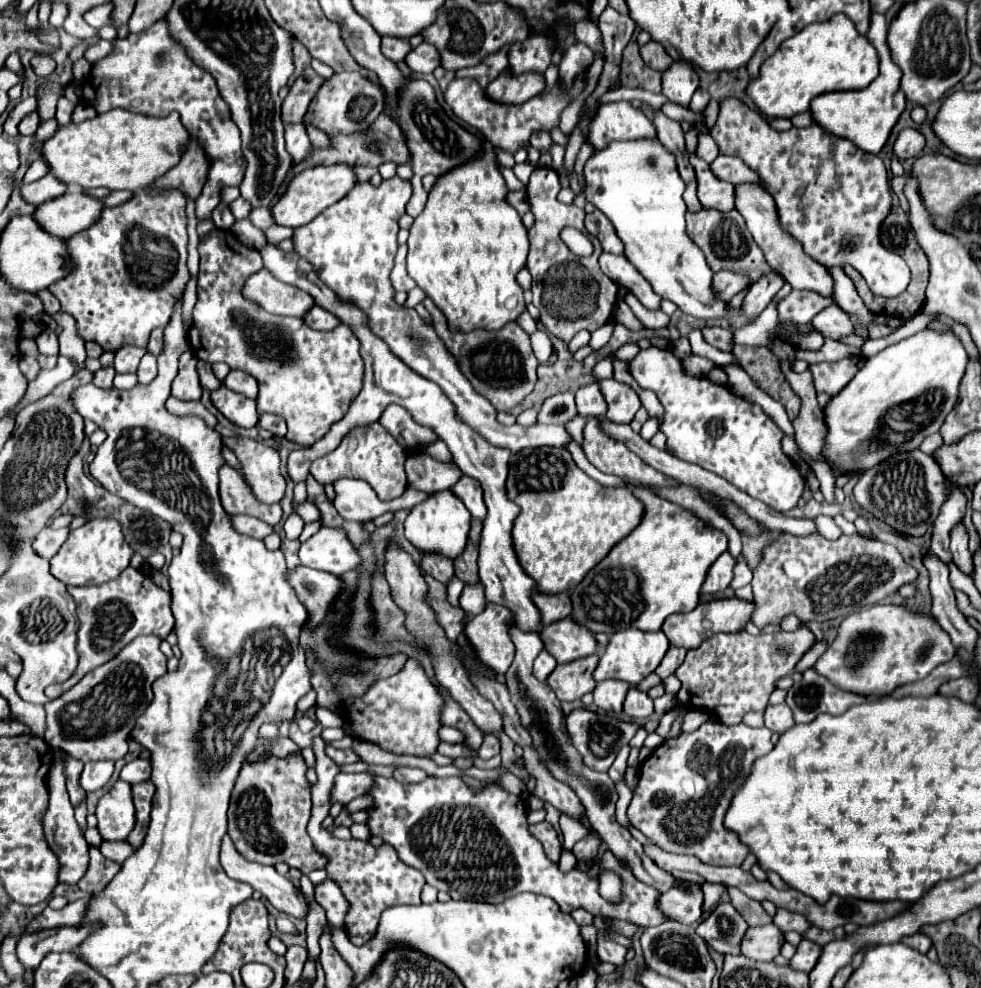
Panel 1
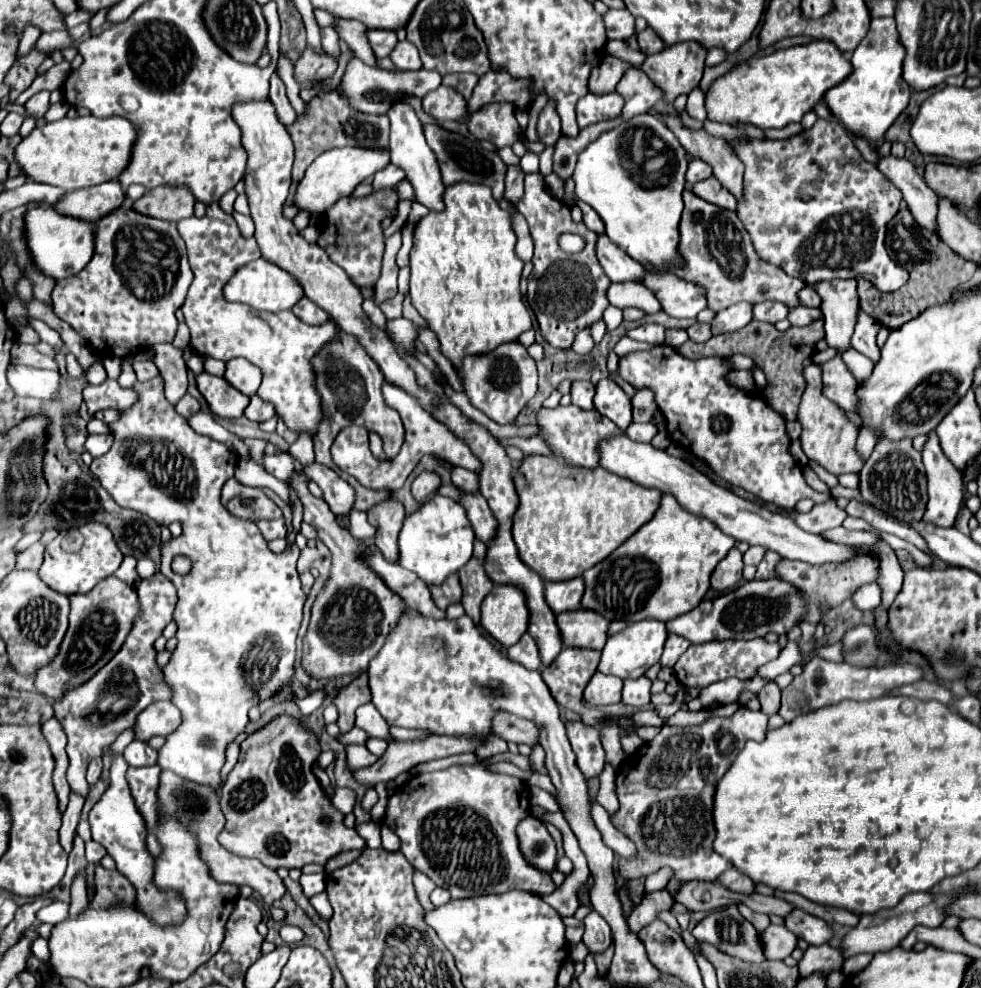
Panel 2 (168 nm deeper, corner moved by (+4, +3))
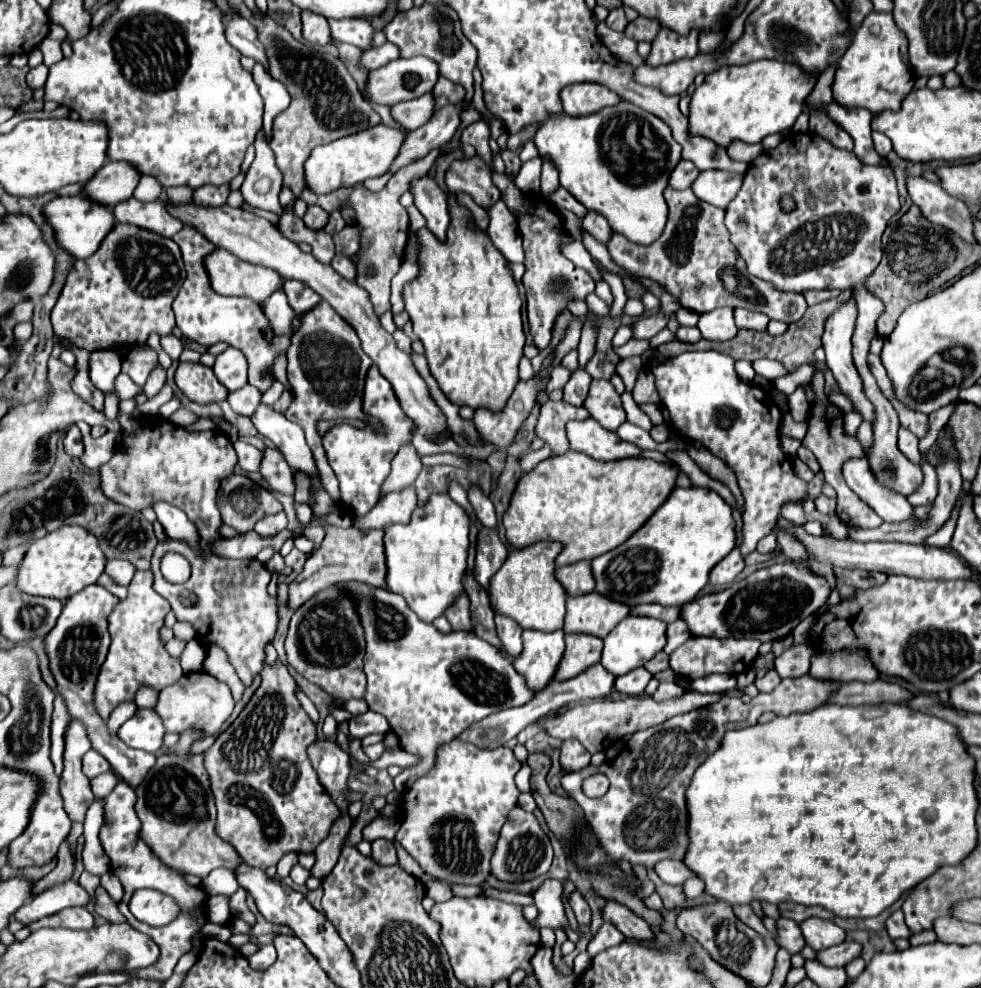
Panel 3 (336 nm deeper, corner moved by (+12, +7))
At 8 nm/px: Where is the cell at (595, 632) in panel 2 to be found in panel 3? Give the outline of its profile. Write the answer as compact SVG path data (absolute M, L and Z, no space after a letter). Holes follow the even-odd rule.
M600 592L570 596L566 602L564 632L584 632L606 638L614 626L630 614L630 606L618 604Z

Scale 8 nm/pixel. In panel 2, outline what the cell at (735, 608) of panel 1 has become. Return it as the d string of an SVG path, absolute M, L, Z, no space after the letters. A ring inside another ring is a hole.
M750 580L738 586L736 590L728 590L726 594L714 600L702 600L694 610L666 622L668 634L678 634L690 640L692 644L702 644L710 640L752 640L766 636L768 632L784 634L804 616L804 600L796 588L784 584L782 580Z

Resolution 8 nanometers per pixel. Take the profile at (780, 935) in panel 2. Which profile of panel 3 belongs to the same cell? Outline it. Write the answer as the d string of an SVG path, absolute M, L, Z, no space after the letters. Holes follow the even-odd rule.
M780 918L776 924L778 924L778 946L786 948L790 954L798 954L806 946L800 926L788 918Z

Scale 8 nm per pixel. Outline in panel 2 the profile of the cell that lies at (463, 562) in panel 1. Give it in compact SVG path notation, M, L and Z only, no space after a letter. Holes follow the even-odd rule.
M474 540L474 552L472 558L460 568L458 578L460 578L460 586L462 586L462 606L466 610L466 614L478 624L480 622L480 604L484 600L484 596L494 588L494 584L488 580L486 572L482 570L482 560L486 556L486 548L482 540Z

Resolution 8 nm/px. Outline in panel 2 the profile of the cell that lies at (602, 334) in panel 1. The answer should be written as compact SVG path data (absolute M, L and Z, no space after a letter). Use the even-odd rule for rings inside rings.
M608 306L608 308L604 310L602 320L608 324L608 332L612 332L612 330L618 328L620 322L622 322L622 310L620 310L620 308L614 308L614 306Z

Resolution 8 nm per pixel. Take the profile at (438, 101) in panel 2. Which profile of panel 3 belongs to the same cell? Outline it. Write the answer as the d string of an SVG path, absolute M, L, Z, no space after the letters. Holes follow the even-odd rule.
M424 94L410 102L400 102L390 108L390 116L406 130L416 130L432 118L432 94Z

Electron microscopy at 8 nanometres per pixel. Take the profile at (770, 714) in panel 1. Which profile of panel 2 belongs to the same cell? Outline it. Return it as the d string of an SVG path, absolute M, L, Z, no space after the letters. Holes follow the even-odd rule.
M770 682L768 686L764 686L760 690L758 700L760 700L760 706L762 706L760 710L764 714L768 714L768 716L778 714L778 710L780 710L780 690L778 690L778 686L774 682Z

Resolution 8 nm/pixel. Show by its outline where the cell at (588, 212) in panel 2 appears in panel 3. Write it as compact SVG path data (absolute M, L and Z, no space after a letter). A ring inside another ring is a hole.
M558 186L558 190L554 190L550 196L548 196L548 200L558 208L558 210L570 210L570 212L574 212L578 218L582 218L584 216L584 212L586 212L586 208L566 190L566 188L562 188L562 186Z

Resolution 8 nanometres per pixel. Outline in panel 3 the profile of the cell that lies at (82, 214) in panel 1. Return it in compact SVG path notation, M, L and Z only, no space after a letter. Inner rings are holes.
M106 162L92 180L88 180L84 192L100 200L100 204L116 206L120 200L128 200L140 182L140 172L134 164Z

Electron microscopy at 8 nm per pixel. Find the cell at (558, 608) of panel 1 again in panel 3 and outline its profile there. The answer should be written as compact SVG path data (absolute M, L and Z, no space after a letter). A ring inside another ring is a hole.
M582 560L582 562L576 562L576 564L560 566L558 572L556 572L556 576L566 586L566 590L568 590L570 596L588 594L596 586L596 580L592 576L590 560Z

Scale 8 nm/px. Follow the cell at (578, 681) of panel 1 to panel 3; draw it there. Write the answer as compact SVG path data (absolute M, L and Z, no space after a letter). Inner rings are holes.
M566 634L566 652L560 668L556 672L556 680L574 678L592 664L600 662L602 656L602 640L590 634Z

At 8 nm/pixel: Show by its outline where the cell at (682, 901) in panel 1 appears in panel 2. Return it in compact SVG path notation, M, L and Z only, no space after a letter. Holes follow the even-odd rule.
M665 888L656 890L656 892L646 892L642 902L628 916L630 930L632 932L640 932L646 924L654 922L660 912L670 912L672 906L674 906L674 898Z

